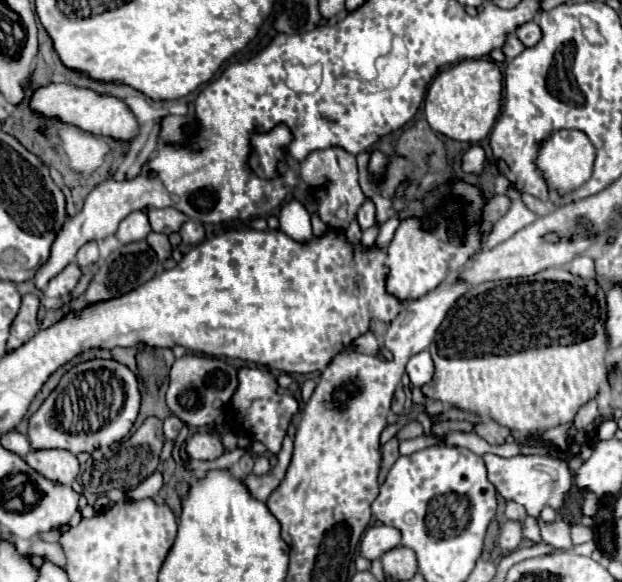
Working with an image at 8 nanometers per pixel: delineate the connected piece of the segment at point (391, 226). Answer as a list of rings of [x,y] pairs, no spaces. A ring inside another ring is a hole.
[[[398,216],[388,218],[388,220],[382,224],[382,228],[380,228],[380,232],[378,232],[378,238],[376,238],[376,240],[378,240],[378,246],[386,246],[386,244],[392,240],[398,224],[400,224],[400,218],[398,218]]]

